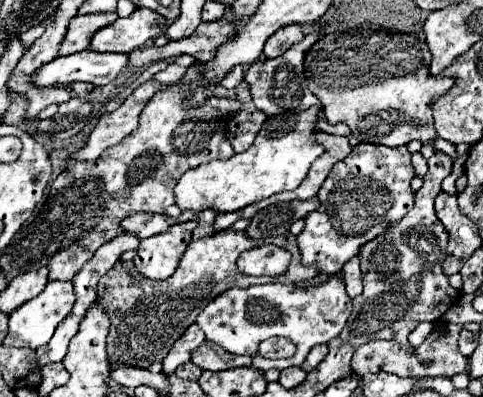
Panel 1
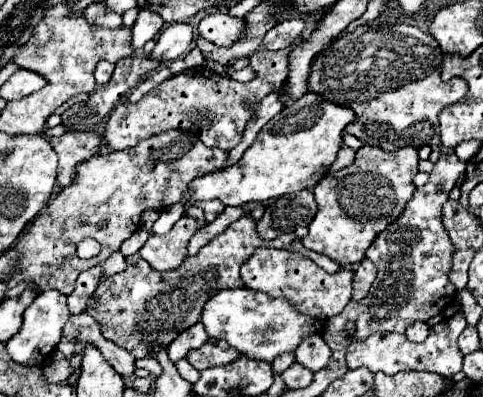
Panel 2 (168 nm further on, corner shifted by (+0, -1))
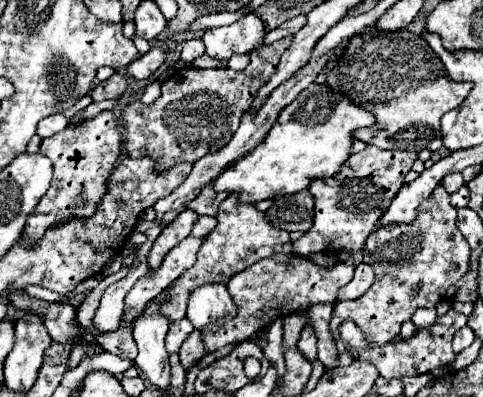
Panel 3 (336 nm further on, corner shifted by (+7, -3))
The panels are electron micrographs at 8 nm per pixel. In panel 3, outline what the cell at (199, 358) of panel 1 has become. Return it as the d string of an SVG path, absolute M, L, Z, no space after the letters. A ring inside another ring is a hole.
M194 330L188 340L182 344L180 348L180 364L188 370L192 364L196 364L200 358L206 356L206 350L204 350L204 342L202 342L202 334L200 330Z

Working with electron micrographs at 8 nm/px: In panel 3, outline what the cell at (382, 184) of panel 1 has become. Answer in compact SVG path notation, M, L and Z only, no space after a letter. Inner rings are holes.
M366 146L362 152L352 154L336 176L312 180L310 194L314 196L314 224L312 228L296 242L294 254L308 256L314 252L350 252L356 254L362 250L366 238L378 228L378 220L384 214L384 208L392 204L392 196L404 186L404 176L410 172L416 152L402 150L380 150L376 146Z

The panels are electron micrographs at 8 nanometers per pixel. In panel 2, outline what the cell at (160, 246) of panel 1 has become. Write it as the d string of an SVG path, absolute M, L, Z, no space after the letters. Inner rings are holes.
M183 216L167 234L151 234L139 254L153 266L157 272L167 272L177 268L187 258L187 242L199 230L195 218Z

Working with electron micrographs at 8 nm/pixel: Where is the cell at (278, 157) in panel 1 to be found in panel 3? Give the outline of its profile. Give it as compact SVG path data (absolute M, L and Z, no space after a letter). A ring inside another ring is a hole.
M312 84L280 112L268 136L252 152L244 154L212 180L214 190L238 194L246 204L296 194L316 178L334 176L350 156L352 132L362 126L372 126L374 122L372 114L352 104L346 96L322 84Z

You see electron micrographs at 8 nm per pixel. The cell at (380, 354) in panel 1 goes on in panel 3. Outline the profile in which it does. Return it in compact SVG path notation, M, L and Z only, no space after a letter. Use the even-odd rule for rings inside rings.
M450 308L444 316L436 318L436 322L430 328L416 330L416 334L410 340L388 342L388 344L382 344L382 346L372 344L372 342L364 340L364 332L360 332L360 328L356 328L356 324L352 324L352 320L344 320L340 324L338 332L340 332L342 342L352 352L354 360L364 360L364 362L374 364L378 368L378 372L380 372L382 378L392 380L392 378L404 378L404 376L418 376L418 374L432 372L436 368L450 366L452 360L454 360L452 338L454 338L454 332L460 330L462 326L466 326L466 316Z

